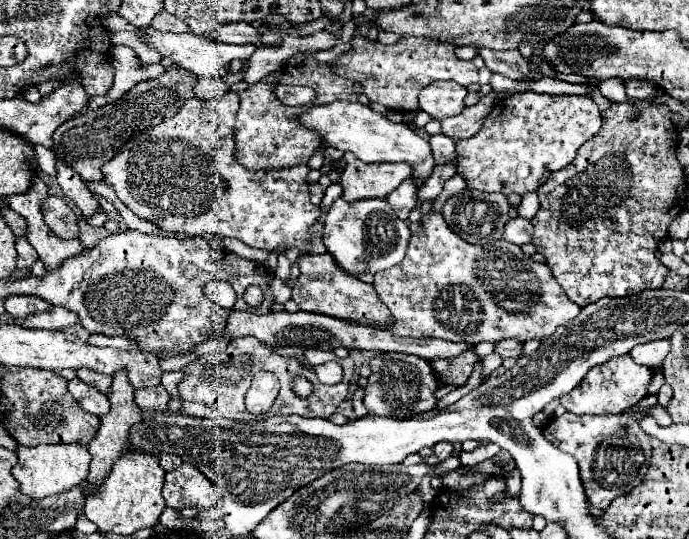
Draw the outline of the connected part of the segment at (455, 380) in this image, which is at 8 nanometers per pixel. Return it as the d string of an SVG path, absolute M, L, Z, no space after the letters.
M467 350L465 354L451 358L451 360L431 360L433 362L433 370L437 374L443 376L445 384L455 384L455 386L463 386L473 370L473 364L479 358L475 356L473 350Z

